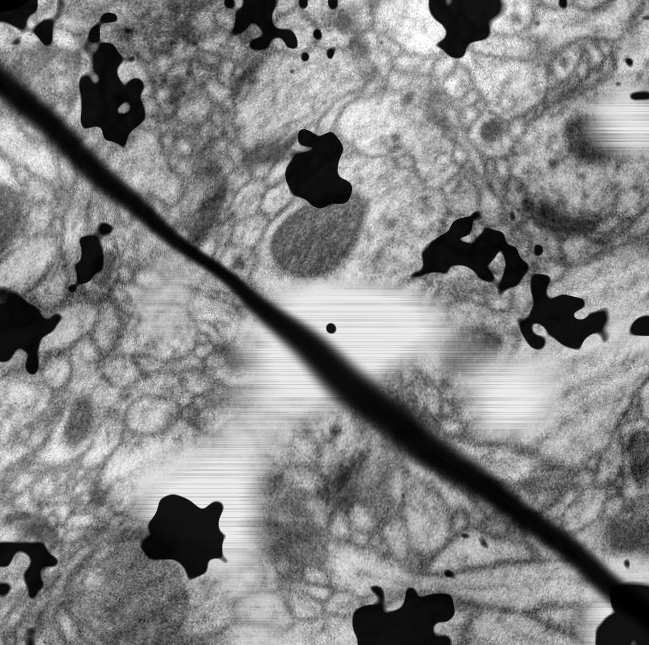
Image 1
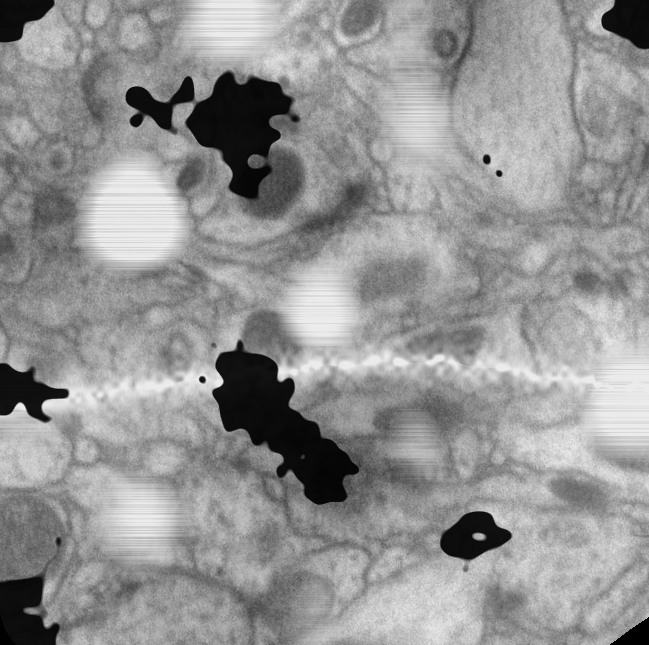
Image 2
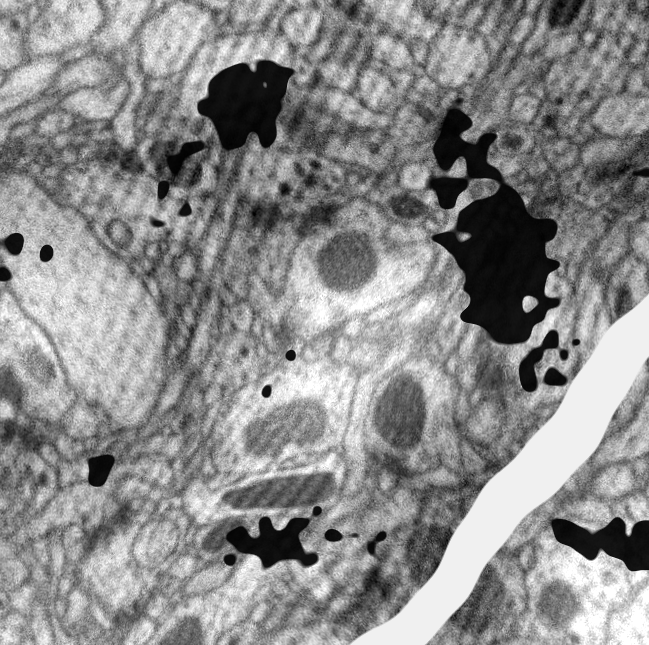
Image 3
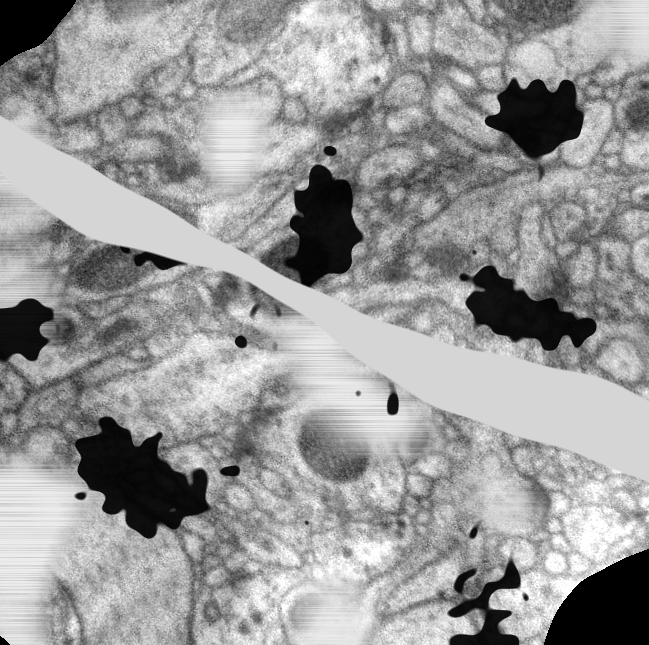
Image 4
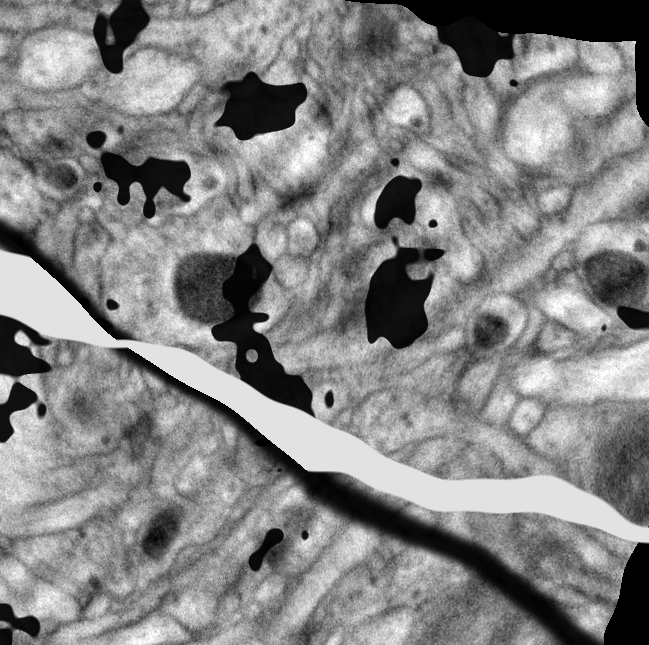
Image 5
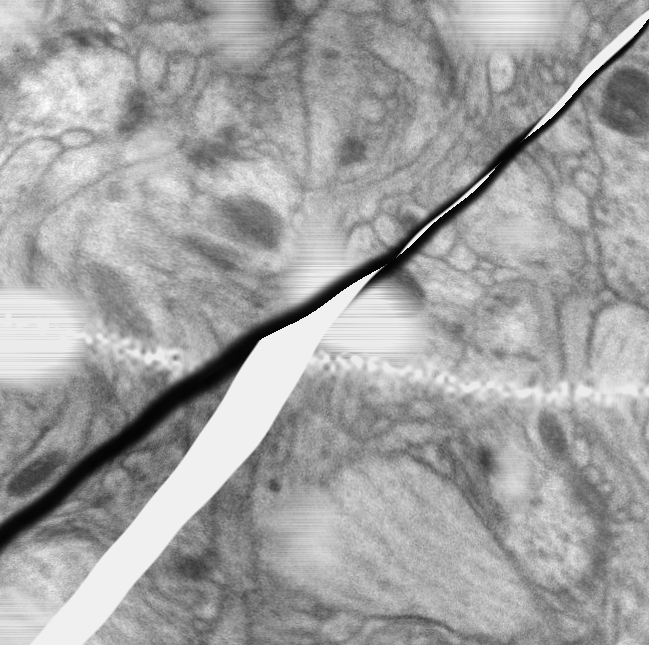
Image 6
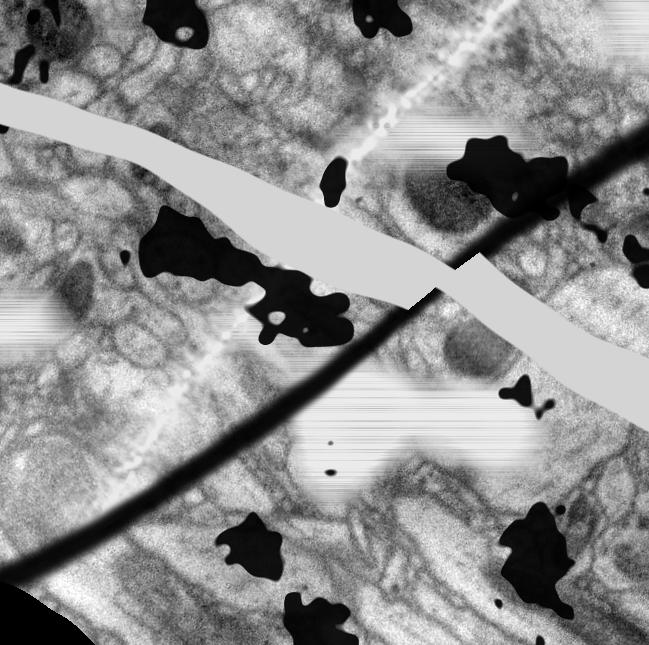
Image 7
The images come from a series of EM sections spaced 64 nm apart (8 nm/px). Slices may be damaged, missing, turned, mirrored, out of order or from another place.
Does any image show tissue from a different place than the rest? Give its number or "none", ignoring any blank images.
none

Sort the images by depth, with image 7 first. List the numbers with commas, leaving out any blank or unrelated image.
7, 1, 5, 6, 4, 2, 3

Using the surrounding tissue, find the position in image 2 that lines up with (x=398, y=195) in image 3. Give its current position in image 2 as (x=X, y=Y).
(x=195, y=155)

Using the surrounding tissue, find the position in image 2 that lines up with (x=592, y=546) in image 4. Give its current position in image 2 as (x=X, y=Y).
(x=54, y=24)

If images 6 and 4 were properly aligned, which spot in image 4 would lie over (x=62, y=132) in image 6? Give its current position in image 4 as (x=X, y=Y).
(x=293, y=92)

